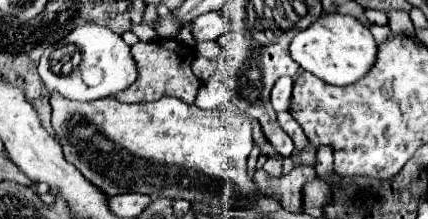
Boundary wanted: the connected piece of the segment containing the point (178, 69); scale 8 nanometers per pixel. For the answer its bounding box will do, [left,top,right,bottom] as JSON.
[113,40,201,104]

